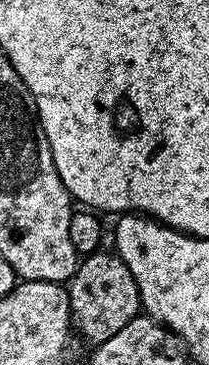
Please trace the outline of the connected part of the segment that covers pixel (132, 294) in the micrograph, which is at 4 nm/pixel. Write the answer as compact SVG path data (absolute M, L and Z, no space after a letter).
M103 253L102 278L90 278L85 282L82 276L70 279L68 289L70 292L70 317L75 331L78 330L90 341L91 347L96 347L104 340L112 340L124 324L139 317L142 310L140 288L136 288L136 280L132 280L132 272L124 264L124 260L117 253Z

